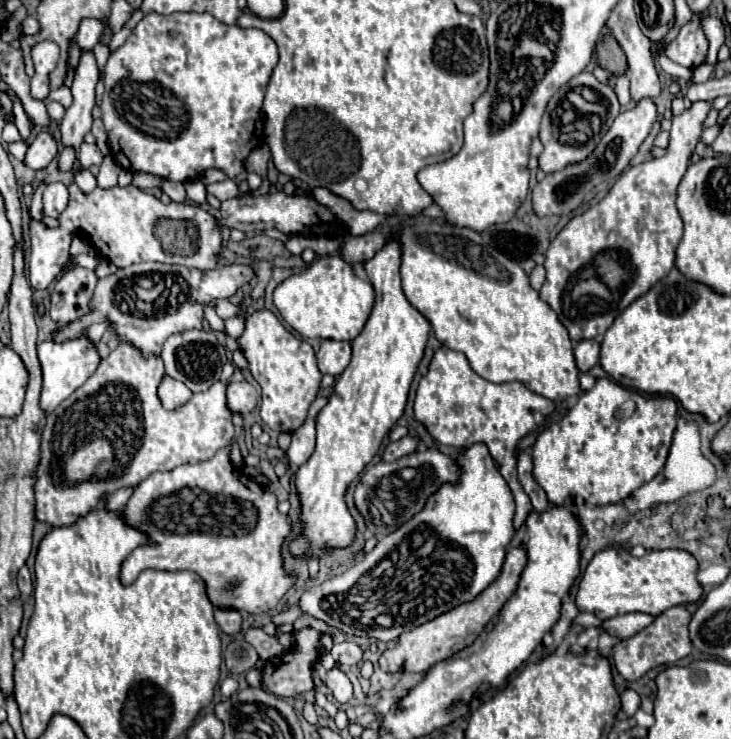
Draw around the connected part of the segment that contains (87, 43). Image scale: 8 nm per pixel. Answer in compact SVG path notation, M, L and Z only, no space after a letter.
M85 17L77 29L75 41L77 45L85 51L85 49L93 49L95 43L99 41L101 33L105 29L105 21L103 19L95 19L95 17Z

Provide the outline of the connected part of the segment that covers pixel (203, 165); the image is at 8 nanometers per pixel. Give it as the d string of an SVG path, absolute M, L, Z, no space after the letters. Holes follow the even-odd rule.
M147 13L131 29L131 35L127 37L127 41L111 53L111 57L105 65L105 93L103 93L103 101L101 101L101 111L103 111L101 121L103 121L107 137L109 137L109 147L111 147L111 155L115 159L115 163L119 163L119 167L133 171L133 173L145 171L145 173L153 173L153 175L159 175L169 181L199 179L203 175L203 171L207 171L211 167L223 169L229 175L229 179L233 179L237 173L243 171L243 163L245 163L245 157L249 155L249 151L263 143L261 107L263 107L263 97L265 97L265 89L267 89L271 71L275 65L277 65L277 45L269 35L261 33L259 29L241 29L237 25L225 25L225 23L217 21L211 13L171 13L171 15ZM161 87L171 91L179 103L161 103Z

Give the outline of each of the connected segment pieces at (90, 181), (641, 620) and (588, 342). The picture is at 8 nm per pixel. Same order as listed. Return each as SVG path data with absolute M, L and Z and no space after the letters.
M81 167L81 169L77 169L77 171L75 171L75 183L77 183L77 185L79 185L79 189L81 189L81 191L85 191L85 193L93 191L93 189L95 189L95 185L97 185L95 175L93 175L87 167Z
M629 613L629 615L621 615L621 617L613 617L609 621L603 621L601 627L609 635L615 635L619 639L629 639L629 637L633 637L633 633L637 633L637 629L651 625L653 621L655 621L655 617L649 613Z
M581 339L573 345L575 363L579 371L589 371L599 359L599 341L597 339Z

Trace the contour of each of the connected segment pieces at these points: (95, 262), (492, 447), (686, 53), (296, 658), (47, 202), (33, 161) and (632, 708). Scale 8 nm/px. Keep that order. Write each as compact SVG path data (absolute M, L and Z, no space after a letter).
M85 253L85 255L71 255L69 261L63 265L63 269L59 271L59 275L55 277L55 281L59 281L67 271L71 271L73 267L87 267L87 269L97 269L99 267L99 259Z
M439 347L429 363L429 373L419 383L413 411L415 419L425 425L429 435L453 447L471 447L475 443L485 443L491 457L499 463L499 473L507 481L513 499L515 499L515 527L519 527L527 513L531 511L531 499L523 491L517 477L517 447L523 437L533 433L537 427L545 423L545 419L553 413L555 403L531 393L521 383L491 383L479 377L471 367L463 353Z
M687 23L681 27L677 37L665 47L665 55L683 67L695 69L705 61L707 45L709 45L709 41L707 41L701 25Z
M303 627L293 631L295 633L295 643L291 651L285 651L279 657L273 657L269 661L265 661L263 665L263 689L267 689L269 693L277 695L277 697L299 697L303 693L309 693L315 689L313 683L313 667L315 663L319 663L321 659L321 635L319 631L315 631L313 627Z
M49 183L43 193L43 211L45 215L59 217L69 203L69 191L63 183Z
M41 129L27 149L25 165L31 169L45 169L55 157L57 157L57 141L49 133L49 129Z
M627 689L627 691L621 695L621 699L623 699L623 707L621 707L621 711L617 713L617 717L619 717L619 719L633 717L635 711L637 711L637 707L639 707L639 695L637 695L635 691Z

